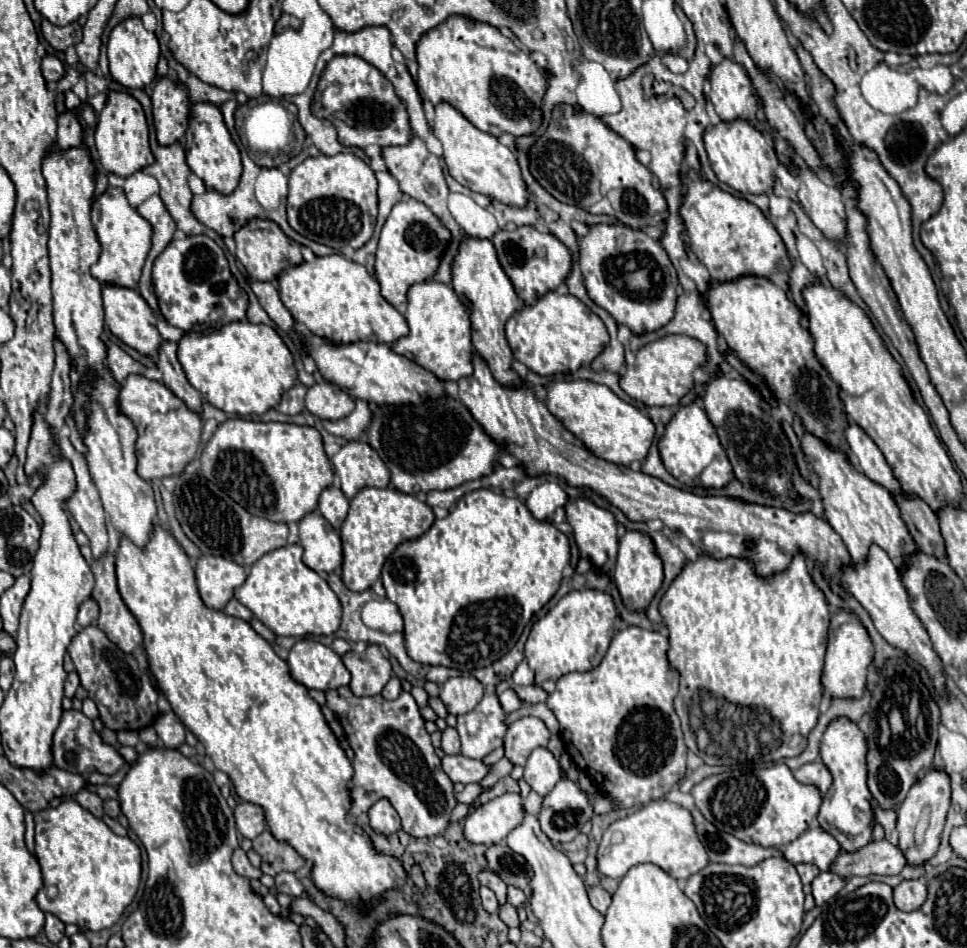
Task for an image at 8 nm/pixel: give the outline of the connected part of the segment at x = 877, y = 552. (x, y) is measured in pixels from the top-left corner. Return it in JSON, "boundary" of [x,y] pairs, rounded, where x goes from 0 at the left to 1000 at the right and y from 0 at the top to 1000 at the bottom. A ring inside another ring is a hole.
{"boundary":[[[902,576],[900,586],[893,595],[885,595],[883,599],[871,601],[871,612],[877,620],[877,624],[896,641],[906,665],[914,671],[914,675],[918,679],[922,679],[925,684],[937,688],[947,700],[956,703],[960,709],[960,715],[970,732],[980,732],[982,728],[978,722],[974,698],[970,696],[970,690],[966,688],[966,681],[964,681],[964,675],[962,675],[958,662],[953,660],[953,656],[949,654],[947,646],[941,639],[941,631],[939,631],[939,624],[937,624],[933,612],[931,612],[931,603],[927,601],[927,597],[918,589],[918,584],[912,578]]]}

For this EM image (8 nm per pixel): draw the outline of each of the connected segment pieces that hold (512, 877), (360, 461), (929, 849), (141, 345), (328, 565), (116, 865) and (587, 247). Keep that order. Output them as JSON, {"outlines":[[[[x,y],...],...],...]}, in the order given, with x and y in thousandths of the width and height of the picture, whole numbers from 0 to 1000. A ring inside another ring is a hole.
{"outlines":[[[[517,888],[505,892],[501,905],[503,905],[503,918],[509,918],[525,935],[534,935],[544,943],[548,943],[548,935],[546,935],[548,914],[544,911],[544,907],[540,907],[540,903],[527,899],[527,895],[521,888]]],[[[360,466],[360,468],[356,468],[352,473],[352,477],[341,483],[341,487],[345,492],[347,502],[352,504],[352,515],[354,515],[354,519],[360,527],[364,527],[378,513],[399,515],[403,511],[403,496],[399,494],[399,489],[391,481],[391,477],[387,477],[387,473],[381,466]]],[[[962,812],[953,823],[949,823],[949,827],[941,831],[937,844],[929,850],[927,854],[929,859],[927,876],[931,882],[929,895],[935,899],[941,914],[956,914],[970,899],[980,850],[982,850],[982,821],[978,814],[970,812]],[[947,882],[953,882],[953,886],[949,888]]],[[[108,300],[105,302],[105,314],[108,314],[108,331],[110,331],[110,344],[118,354],[122,354],[128,363],[137,365],[145,373],[161,376],[163,365],[170,361],[168,354],[161,348],[161,335],[151,321],[151,316],[137,304],[126,304],[120,300]]],[[[323,540],[308,551],[310,576],[314,578],[312,593],[329,605],[343,605],[354,595],[352,563],[333,546]]],[[[68,844],[60,852],[37,857],[37,905],[43,914],[46,937],[39,941],[37,951],[41,960],[60,966],[66,975],[77,975],[87,981],[103,983],[118,977],[128,960],[141,945],[145,932],[145,895],[132,882],[120,882],[105,863],[87,854],[79,844]]],[[[616,236],[610,238],[608,249],[600,253],[600,285],[604,289],[604,300],[608,312],[625,325],[639,342],[649,344],[654,352],[662,354],[666,350],[678,350],[697,335],[699,316],[701,316],[701,289],[693,276],[687,262],[668,249],[662,243],[656,243],[645,236]]]]}

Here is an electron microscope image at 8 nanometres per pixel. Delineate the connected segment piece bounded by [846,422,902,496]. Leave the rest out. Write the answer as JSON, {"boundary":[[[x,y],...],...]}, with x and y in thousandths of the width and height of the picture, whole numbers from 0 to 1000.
{"boundary":[[[879,445],[879,451],[875,454],[875,464],[883,479],[883,487],[887,489],[887,494],[891,496],[893,502],[898,502],[902,508],[914,513],[922,523],[933,519],[929,506],[925,506],[922,494],[916,489],[916,483],[912,481],[908,470],[883,445]]]}

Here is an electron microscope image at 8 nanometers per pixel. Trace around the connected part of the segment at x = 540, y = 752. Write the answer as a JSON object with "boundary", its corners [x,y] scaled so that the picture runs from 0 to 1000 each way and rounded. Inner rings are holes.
{"boundary":[[[554,789],[542,808],[542,823],[558,840],[565,840],[579,823],[579,806],[565,789]]]}

